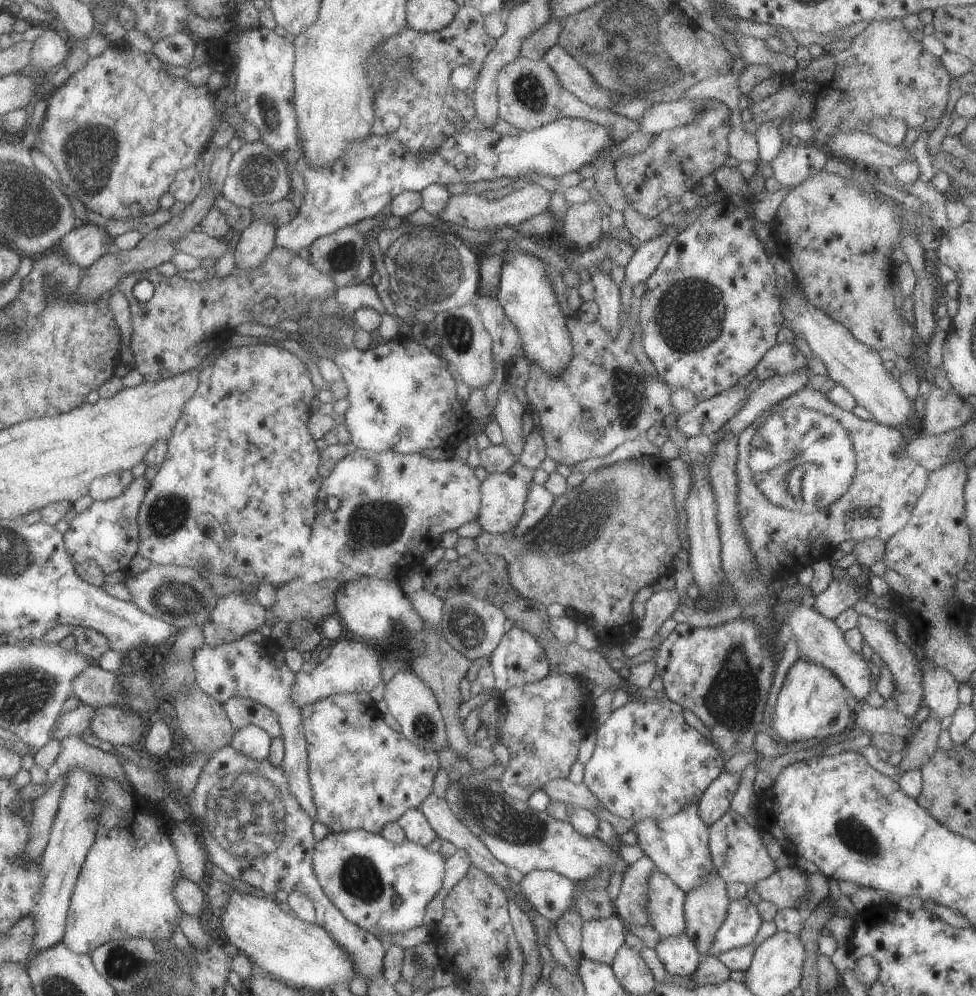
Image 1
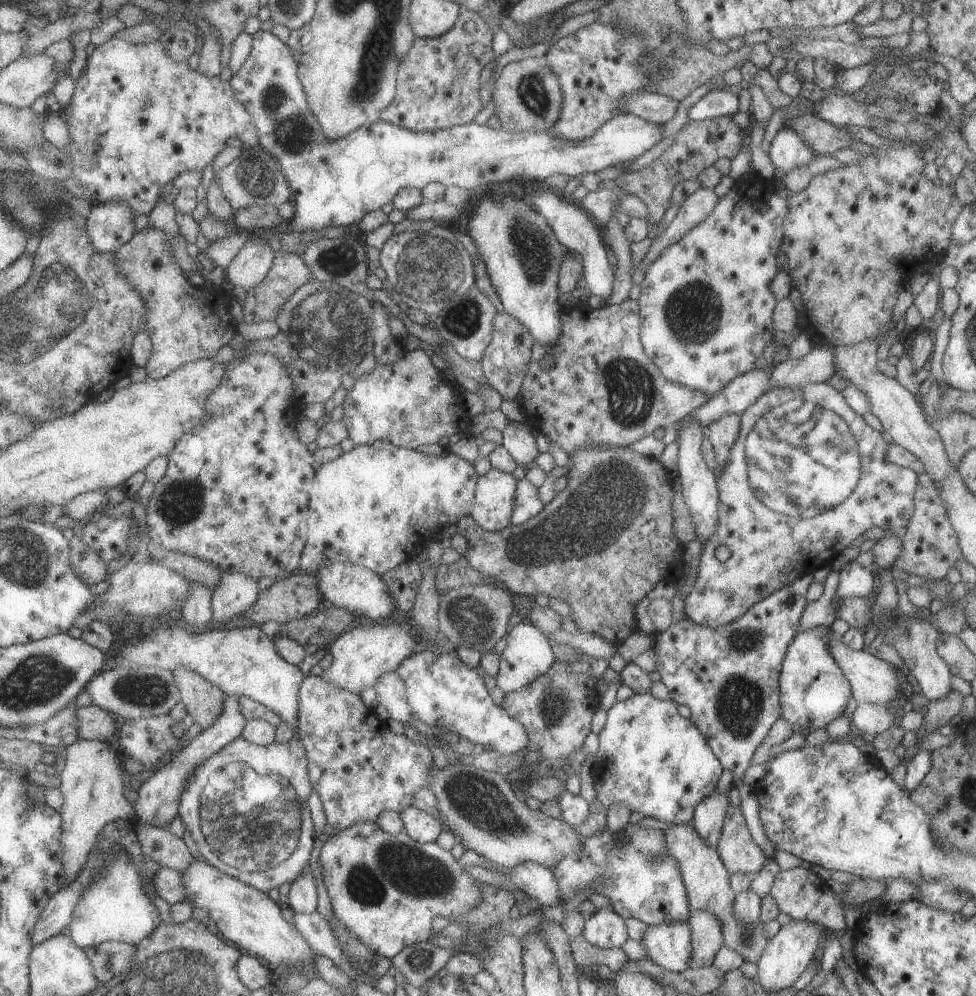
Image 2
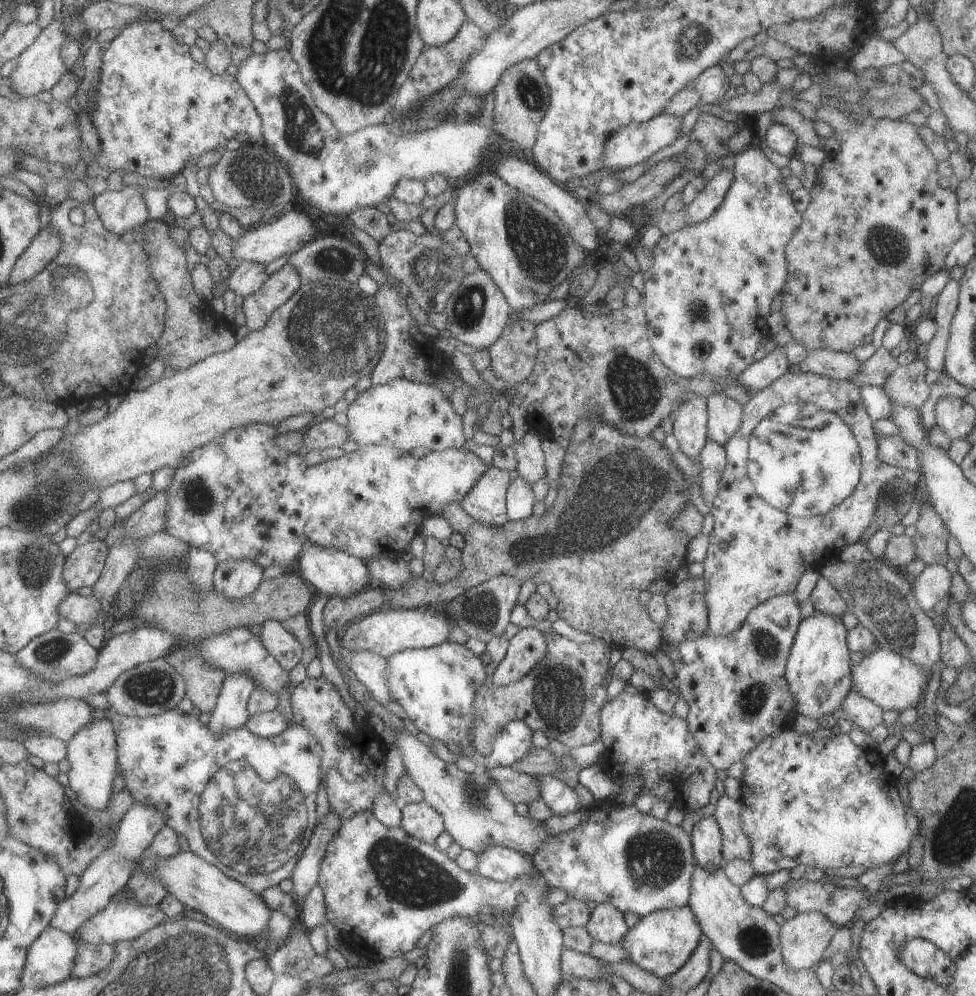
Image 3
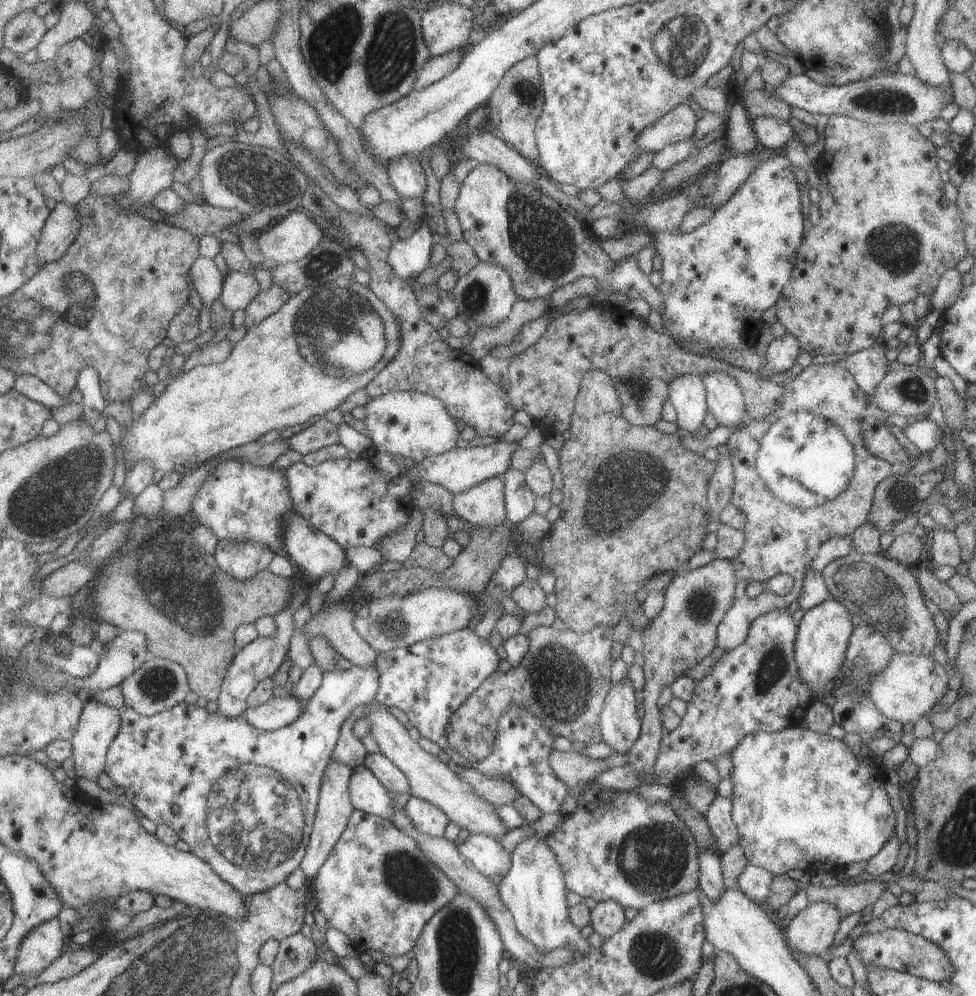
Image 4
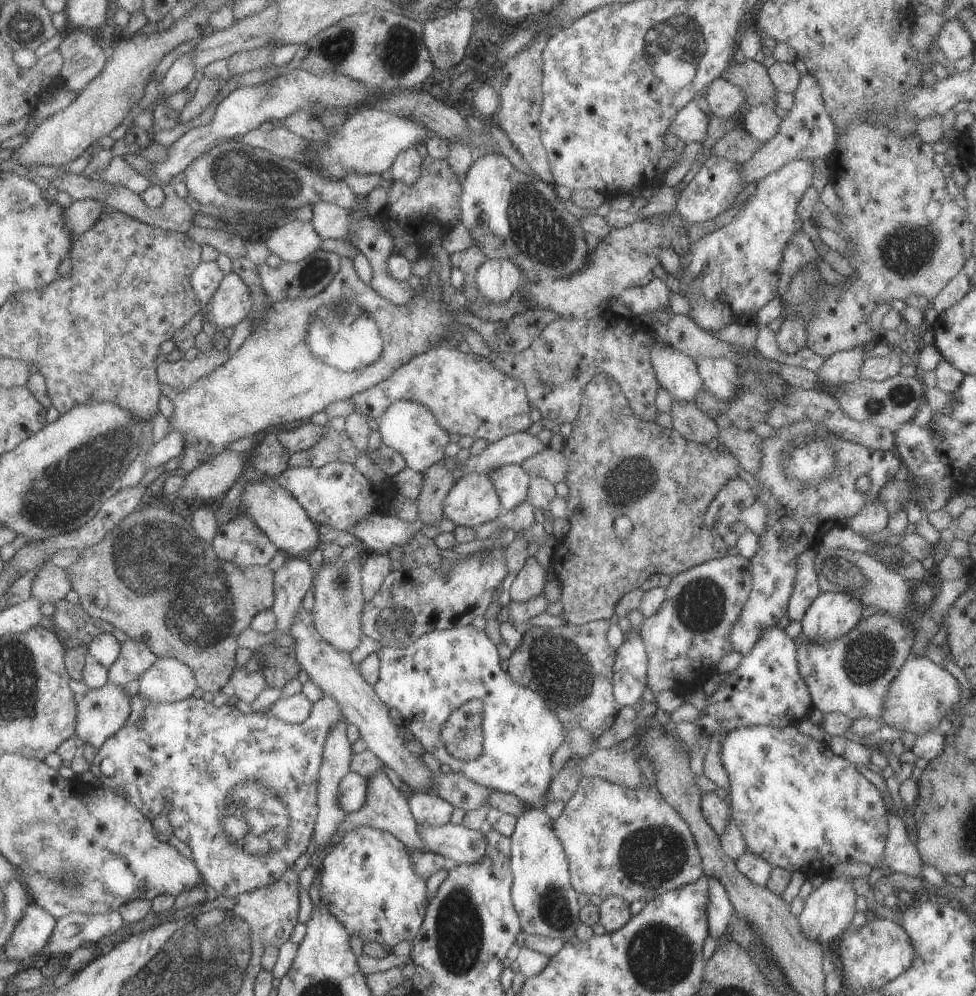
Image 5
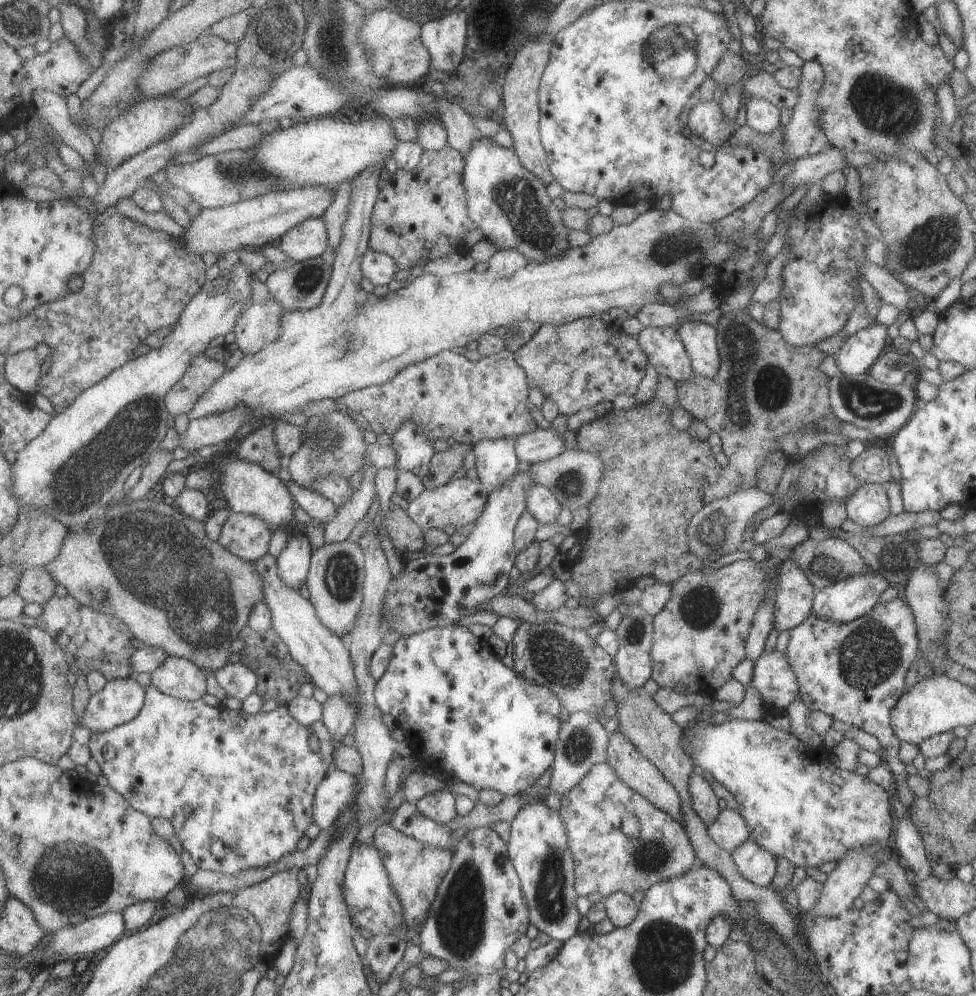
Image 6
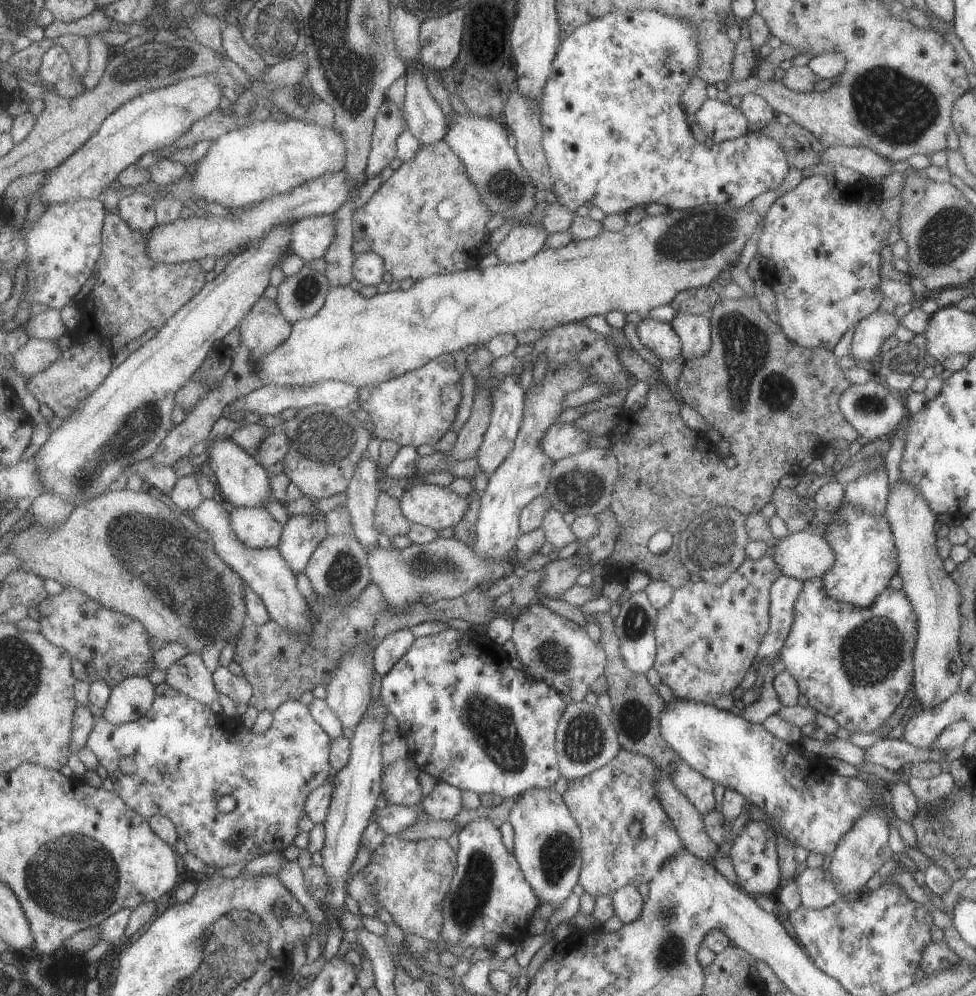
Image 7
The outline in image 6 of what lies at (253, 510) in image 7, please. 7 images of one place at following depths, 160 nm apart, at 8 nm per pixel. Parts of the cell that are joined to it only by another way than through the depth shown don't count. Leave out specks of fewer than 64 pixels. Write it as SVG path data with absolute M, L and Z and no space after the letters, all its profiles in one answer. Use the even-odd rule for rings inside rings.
M229 510L217 542L250 563L268 552L270 528L257 515Z

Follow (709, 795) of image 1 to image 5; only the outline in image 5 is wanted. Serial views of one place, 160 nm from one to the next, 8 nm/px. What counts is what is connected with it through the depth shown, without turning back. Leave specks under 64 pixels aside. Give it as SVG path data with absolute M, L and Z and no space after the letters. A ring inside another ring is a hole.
M705 877L707 882L707 931L708 936L713 939L725 935L727 924L731 922L734 915L733 906L729 902L725 888L721 886L721 882L717 878Z

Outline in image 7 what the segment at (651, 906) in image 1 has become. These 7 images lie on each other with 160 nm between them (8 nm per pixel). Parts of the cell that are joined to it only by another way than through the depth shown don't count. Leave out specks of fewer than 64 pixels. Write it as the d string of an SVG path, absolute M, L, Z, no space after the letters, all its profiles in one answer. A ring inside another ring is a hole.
M623 748L606 764L581 778L568 780L562 793L565 806L580 828L580 857L582 865L578 874L578 884L593 897L611 895L618 888L648 882L658 872L659 867L670 857L683 850L674 826L661 808L654 778L661 777L662 770L648 757ZM635 821L641 822L641 834L633 838L627 828Z

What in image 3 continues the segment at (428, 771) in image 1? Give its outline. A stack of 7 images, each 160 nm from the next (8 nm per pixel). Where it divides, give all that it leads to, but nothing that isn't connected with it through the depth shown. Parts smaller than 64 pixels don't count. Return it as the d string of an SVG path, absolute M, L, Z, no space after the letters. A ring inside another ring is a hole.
M323 676L320 678L306 678L296 688L291 690L289 696L293 723L309 730L309 734L317 740L321 752L319 752L319 770L321 770L321 782L325 784L325 796L328 806L341 820L355 816L357 812L370 811L373 800L377 794L387 791L383 787L382 777L385 772L386 747L372 728L369 728L366 720L356 722L353 712L343 703L335 686Z

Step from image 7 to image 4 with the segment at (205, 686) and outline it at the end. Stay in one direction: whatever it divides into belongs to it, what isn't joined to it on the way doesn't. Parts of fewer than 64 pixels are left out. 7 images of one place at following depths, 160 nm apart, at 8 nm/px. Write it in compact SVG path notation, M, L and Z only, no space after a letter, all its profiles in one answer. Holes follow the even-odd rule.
M150 656L128 678L118 685L124 697L124 705L133 708L137 714L149 717L180 704L187 692L188 681L185 670L174 661Z

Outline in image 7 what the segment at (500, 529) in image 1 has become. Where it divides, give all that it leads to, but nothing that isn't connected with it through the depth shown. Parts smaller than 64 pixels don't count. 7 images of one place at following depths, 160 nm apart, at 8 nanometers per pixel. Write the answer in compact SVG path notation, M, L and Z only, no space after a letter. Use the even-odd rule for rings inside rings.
M415 485L398 499L401 514L410 522L433 530L453 528L467 508L468 496L457 495L446 486Z

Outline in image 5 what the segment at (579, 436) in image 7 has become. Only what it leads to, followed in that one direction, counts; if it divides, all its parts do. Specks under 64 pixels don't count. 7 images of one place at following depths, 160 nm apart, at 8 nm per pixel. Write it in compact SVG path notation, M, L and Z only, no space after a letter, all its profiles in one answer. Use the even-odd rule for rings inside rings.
M520 431L505 436L497 442L488 443L485 450L478 455L469 454L465 459L458 459L457 463L463 463L462 465L458 465L454 457L444 456L443 466L451 472L451 476L456 481L467 474L486 475L489 470L502 465L521 465L525 458L546 449L537 436Z

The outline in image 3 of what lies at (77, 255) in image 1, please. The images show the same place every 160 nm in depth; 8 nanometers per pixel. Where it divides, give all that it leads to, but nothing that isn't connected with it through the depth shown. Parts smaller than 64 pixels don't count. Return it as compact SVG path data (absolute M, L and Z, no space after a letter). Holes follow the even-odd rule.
M124 186L116 192L105 189L105 192L92 199L95 212L105 232L121 236L149 220L141 196L143 191L144 189L139 186Z

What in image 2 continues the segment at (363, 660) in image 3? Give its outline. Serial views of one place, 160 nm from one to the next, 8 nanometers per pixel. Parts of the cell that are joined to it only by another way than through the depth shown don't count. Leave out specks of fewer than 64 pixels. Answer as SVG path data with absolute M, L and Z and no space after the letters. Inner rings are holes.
M395 671L383 672L372 688L375 690L379 705L389 713L389 718L400 722L401 725L407 724L413 712L405 699L407 694L401 676Z

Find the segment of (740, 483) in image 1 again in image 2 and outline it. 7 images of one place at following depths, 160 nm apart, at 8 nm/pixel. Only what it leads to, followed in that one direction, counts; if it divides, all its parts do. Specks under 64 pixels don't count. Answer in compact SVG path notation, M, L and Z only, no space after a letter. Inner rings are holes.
M826 382L807 384L797 388L768 389L744 412L741 412L738 418L739 434L729 450L723 472L717 473L717 491L719 492L717 528L715 528L715 534L709 536L709 540L705 540L705 544L702 544L694 586L683 600L685 618L709 628L717 628L737 620L753 604L780 590L780 586L799 578L803 574L803 568L801 568L803 554L805 558L815 556L815 558L824 559L824 567L827 569L830 561L841 550L850 546L857 536L862 536L866 530L875 527L887 532L890 529L906 528L914 510L913 494L918 475L909 468L896 466L885 460L885 450L889 443L886 438L881 435L881 432L868 426L861 415L857 415L845 404L841 391L831 388ZM795 398L831 410L843 418L855 438L860 457L860 478L853 492L838 506L818 513L812 518L783 515L773 508L766 508L750 490L745 464L744 443L757 418ZM721 545L727 547L731 553L723 563L714 557L715 548ZM779 546L783 550L781 558L785 562L776 556L781 552ZM783 564L789 564L789 566L795 564L789 568L791 574L787 576L781 574L785 570Z

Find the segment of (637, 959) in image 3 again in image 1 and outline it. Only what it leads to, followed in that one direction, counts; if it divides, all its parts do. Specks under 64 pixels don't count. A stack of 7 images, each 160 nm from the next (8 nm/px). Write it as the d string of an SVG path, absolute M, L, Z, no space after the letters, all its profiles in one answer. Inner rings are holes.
M684 934L660 938L654 952L667 974L671 976L689 977L697 969L701 954L695 944Z

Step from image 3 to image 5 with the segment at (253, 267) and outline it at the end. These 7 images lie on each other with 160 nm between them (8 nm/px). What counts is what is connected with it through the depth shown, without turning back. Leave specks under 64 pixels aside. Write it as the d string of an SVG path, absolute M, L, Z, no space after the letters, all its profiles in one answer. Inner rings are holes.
M234 273L223 276L216 292L213 292L207 308L202 308L204 320L215 324L216 329L236 326L240 320L246 318L251 310L253 298L247 284L244 284Z

